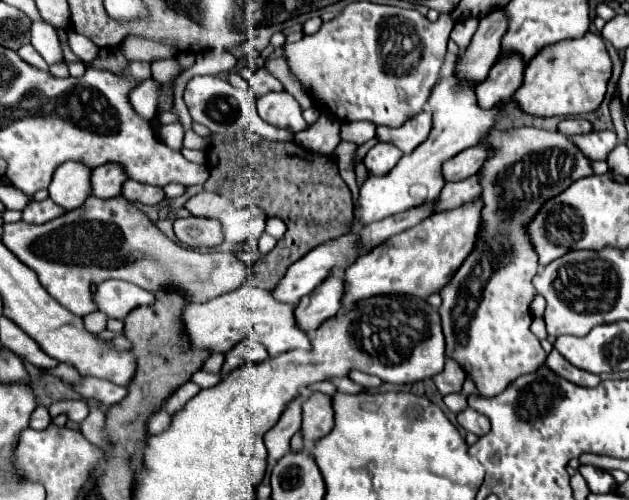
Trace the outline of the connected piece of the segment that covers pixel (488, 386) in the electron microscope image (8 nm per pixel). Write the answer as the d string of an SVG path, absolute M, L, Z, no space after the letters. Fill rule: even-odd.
M522 127L522 129L508 129L508 131L500 131L500 129L492 129L492 131L488 131L488 133L486 133L486 135L484 135L484 137L482 137L482 139L480 139L480 143L482 143L482 145L484 145L484 147L488 147L488 157L486 157L486 161L484 161L484 165L482 165L482 167L480 167L480 171L478 171L478 175L480 175L480 179L478 179L478 183L480 183L480 185L482 185L482 193L480 193L480 199L482 199L482 211L480 211L480 213L482 213L482 215L484 215L484 217L482 217L482 221L484 221L484 223L482 223L482 227L480 227L480 231L478 231L478 237L476 237L476 245L474 245L474 249L472 249L472 251L470 251L470 255L468 255L468 257L466 257L466 259L464 259L464 263L462 263L462 265L460 265L460 269L458 269L458 271L456 271L456 273L454 273L454 277L452 277L452 279L450 279L450 283L448 283L448 285L446 285L446 287L444 287L444 289L442 289L442 291L440 291L440 297L442 297L442 305L440 305L440 309L438 309L438 311L440 311L440 317L442 317L442 331L444 331L444 337L446 337L446 355L448 355L448 357L452 357L452 359L456 359L456 361L458 361L458 363L460 363L460 365L462 365L462 367L464 367L464 371L466 371L466 375L468 375L468 377L472 377L472 379L474 379L474 383L476 383L476 387L478 387L478 391L480 391L480 393L482 393L482 395L488 395L488 397L490 397L490 395L496 395L496 393L500 393L500 391L504 391L504 389L506 389L506 385L508 385L508 383L512 383L512 381L514 381L514 379L516 379L516 377L520 377L520 375L526 375L526 373L534 373L534 371L538 371L538 369L540 369L540 367L542 367L542 365L544 365L544 361L546 361L546 353L544 353L544 349L542 349L542 347L540 347L540 343L538 343L538 339L536 339L536 335L534 335L534 333L532 333L532 331L530 331L530 323L532 323L532 313L530 313L530 303L532 303L532 299L534 299L534 295L536 295L536 289L534 289L534 285L532 285L532 277L534 277L534 275L536 275L536 269L538 269L538 253L536 253L536 249L534 249L534 245L532 245L532 239L530 239L530 235L528 235L528 229L526 229L526 227L528 227L528 223L532 223L532 219L534 219L534 217L536 217L536 215L538 215L538 213L540 213L540 209L542 209L542 205L544 205L544 203L546 203L546 201L548 201L548 199L554 199L554 197L556 197L556 195L560 195L560 193L562 193L562 191L564 191L564 189L568 189L568 187L570 187L570 185L572 185L572 183L574 183L574 181L578 181L578 179L582 179L582 177L590 177L590 175L592 175L592 169L590 169L590 159L588 159L588 157L584 157L584 155L582 155L582 153L580 153L580 151L578 151L578 149L576 149L576 147L574 147L574 145L572 145L572 143L570 143L570 141L568 141L568 139L566 139L566 137L564 137L564 135L562 135L562 133L550 133L550 131L544 131L544 129L532 129L532 127ZM520 161L522 161L522 171L520 171L520 179L518 179L518 177L512 177L512 175L510 175L510 173L512 173L512 167L514 167L514 165L518 165L518 163L520 163ZM504 173L506 173L506 175L510 175L510 179L508 179L508 187L504 187L504 183L502 183L502 175L504 175Z

